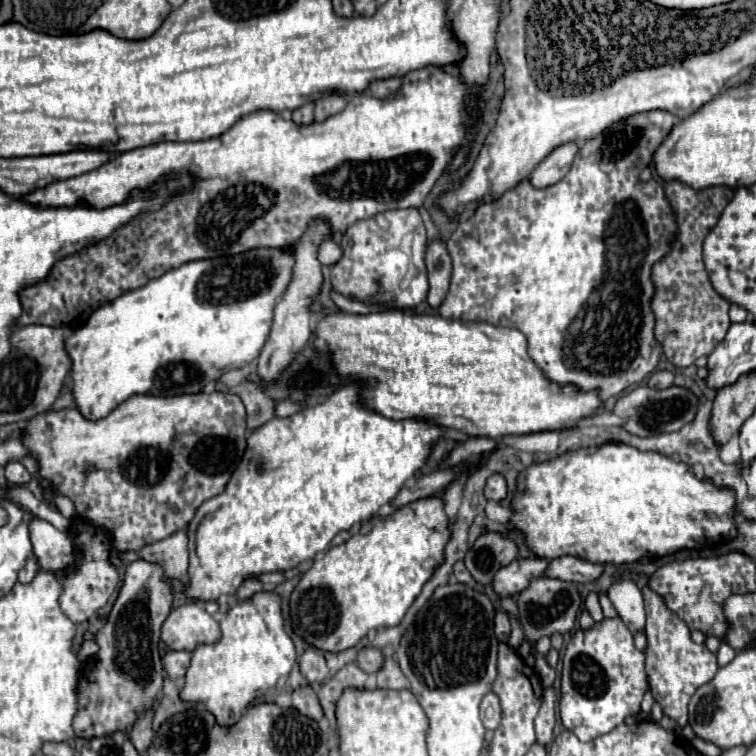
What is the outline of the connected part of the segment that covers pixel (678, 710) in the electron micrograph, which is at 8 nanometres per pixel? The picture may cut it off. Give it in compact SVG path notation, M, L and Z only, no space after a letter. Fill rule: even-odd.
M647 584L643 586L643 600L645 600L645 610L647 610L647 624L645 624L645 634L647 634L647 682L653 698L661 704L663 714L673 718L681 728L687 726L687 704L693 696L693 692L713 680L717 674L717 658L713 652L705 648L705 644L695 644L691 640L691 632L687 624L671 612L663 598L657 596Z

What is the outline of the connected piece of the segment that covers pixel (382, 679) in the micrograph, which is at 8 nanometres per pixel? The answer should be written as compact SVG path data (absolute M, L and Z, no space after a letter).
M387 658L381 670L377 672L377 688L389 688L389 690L403 690L409 688L409 680L401 672L395 658Z

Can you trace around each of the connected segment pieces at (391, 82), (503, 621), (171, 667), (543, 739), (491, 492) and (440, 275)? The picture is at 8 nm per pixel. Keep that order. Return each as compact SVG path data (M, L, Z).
M387 78L387 80L375 80L369 86L369 92L377 98L387 98L393 92L397 92L397 88L401 88L401 78Z
M497 612L497 616L495 616L495 632L497 632L497 638L501 642L507 642L509 640L511 622L509 622L509 616L505 612Z
M167 652L165 658L163 658L163 664L165 664L169 678L171 680L183 678L187 668L189 668L189 660L191 660L189 652Z
M547 688L543 694L541 710L535 718L535 734L537 734L537 744L547 746L553 740L553 726L555 726L555 708L557 708L557 696L553 688Z
M493 474L489 476L487 484L485 484L485 498L499 502L503 498L507 498L507 484L505 484L505 476L503 474Z
M433 240L429 244L425 264L427 264L427 272L429 272L429 286L431 286L427 302L433 308L439 308L439 304L443 302L443 298L449 290L449 282L451 282L451 256L445 248L445 242Z

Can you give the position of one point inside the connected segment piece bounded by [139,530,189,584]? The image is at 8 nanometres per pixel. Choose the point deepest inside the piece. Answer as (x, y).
(172, 552)

